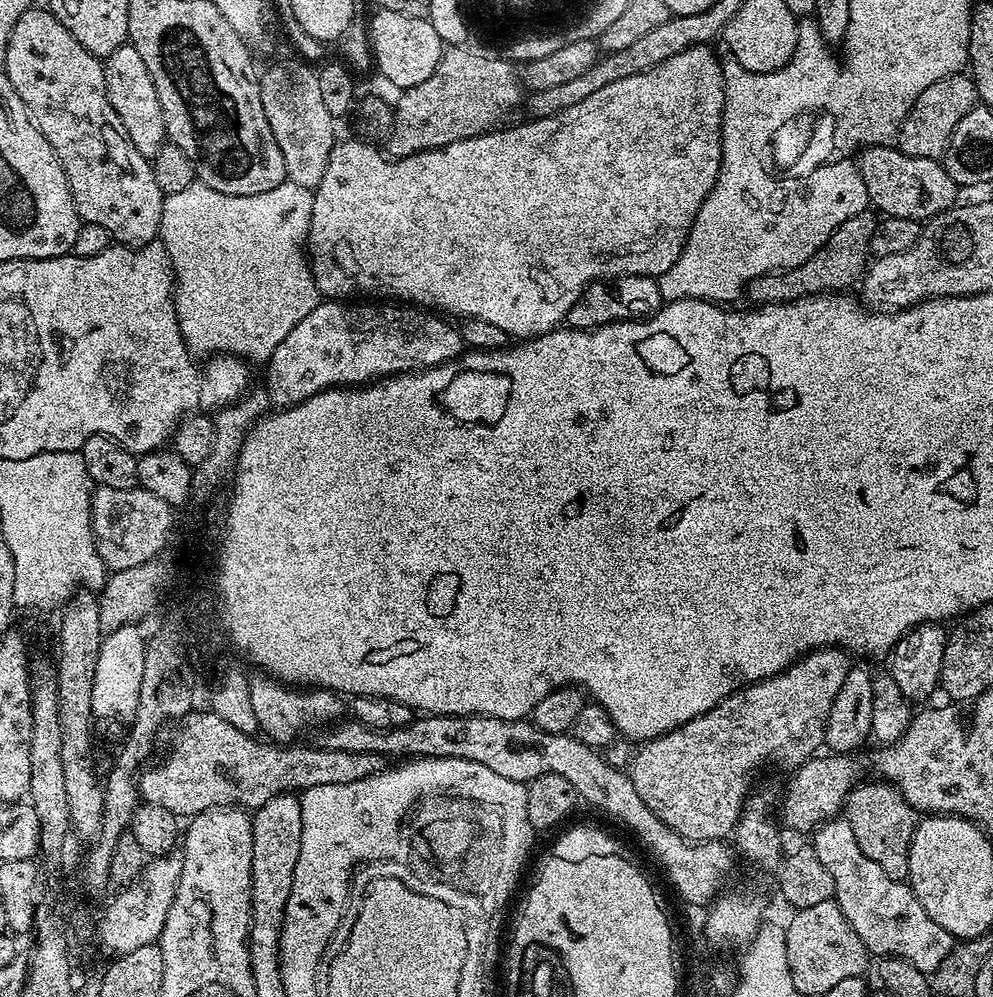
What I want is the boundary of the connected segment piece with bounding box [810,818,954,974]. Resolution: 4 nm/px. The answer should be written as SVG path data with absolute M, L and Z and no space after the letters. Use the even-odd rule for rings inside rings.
M833 818L824 821L811 833L810 843L822 866L830 870L830 878L834 878L836 904L873 957L897 956L925 974L940 967L942 958L950 954L954 937L926 914L922 902L918 902L907 883L891 880L878 862L870 862L870 858L858 850L848 820Z

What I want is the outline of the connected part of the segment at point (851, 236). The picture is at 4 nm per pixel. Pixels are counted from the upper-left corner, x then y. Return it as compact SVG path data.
M868 210L846 218L846 222L842 222L842 226L838 226L834 234L826 238L822 247L804 265L790 268L787 272L760 276L747 285L746 293L752 302L787 302L797 300L800 296L814 296L818 292L847 289L847 284L855 280L857 283L863 277L870 263L869 242L877 223L877 217Z

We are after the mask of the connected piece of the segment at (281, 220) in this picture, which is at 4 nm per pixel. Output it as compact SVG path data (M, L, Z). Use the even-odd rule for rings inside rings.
M197 182L186 186L186 190L178 190L165 195L158 240L164 245L172 263L176 317L180 333L184 335L184 345L187 346L189 352L197 357L204 356L203 358L211 357L213 354L227 354L239 356L245 362L253 362L252 360L266 362L270 354L274 354L274 346L278 346L278 342L282 342L282 338L286 338L286 334L290 334L290 330L294 330L294 326L298 326L298 322L302 322L302 318L306 318L306 314L310 314L310 310L314 310L316 305L321 303L322 297L315 286L309 261L306 259L306 241L311 226L312 197L313 193L309 189L291 182L279 184L274 190L266 190L262 194L250 194L249 196L222 194L210 186Z

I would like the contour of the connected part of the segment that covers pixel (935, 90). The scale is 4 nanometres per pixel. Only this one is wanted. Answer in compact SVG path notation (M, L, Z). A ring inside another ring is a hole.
M963 71L934 82L934 86L926 86L926 90L918 94L918 102L914 102L914 106L900 123L898 133L900 151L931 160L943 157L945 150L948 149L950 134L954 134L954 126L958 126L964 115L971 108L977 107L977 104L976 84L972 81L971 75Z

